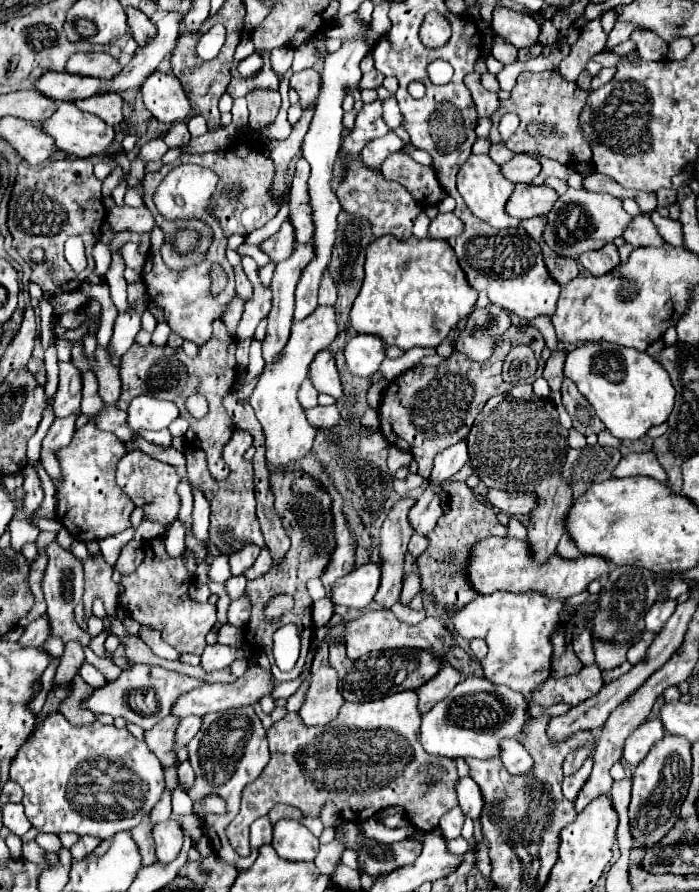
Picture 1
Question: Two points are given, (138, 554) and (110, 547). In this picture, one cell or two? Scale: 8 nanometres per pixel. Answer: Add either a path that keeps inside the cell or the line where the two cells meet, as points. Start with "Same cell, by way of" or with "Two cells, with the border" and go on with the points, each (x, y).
Two cells, with the border (113, 566), (116, 564), (116, 559), (118, 559), (118, 555), (120, 555), (122, 547), (126, 545), (126, 543), (129, 543), (130, 541), (134, 540)

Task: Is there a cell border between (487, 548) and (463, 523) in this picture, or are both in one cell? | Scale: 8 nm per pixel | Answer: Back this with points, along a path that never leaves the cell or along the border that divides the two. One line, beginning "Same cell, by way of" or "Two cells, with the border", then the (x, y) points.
Two cells, with the border (477, 595), (476, 591), (471, 588), (467, 578), (465, 578), (464, 572), (469, 563), (471, 546), (485, 538), (507, 536)

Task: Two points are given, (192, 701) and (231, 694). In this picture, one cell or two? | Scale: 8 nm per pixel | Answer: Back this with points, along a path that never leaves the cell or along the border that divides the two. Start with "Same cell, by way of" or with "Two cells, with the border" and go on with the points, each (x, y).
Same cell, by way of (211, 696)

